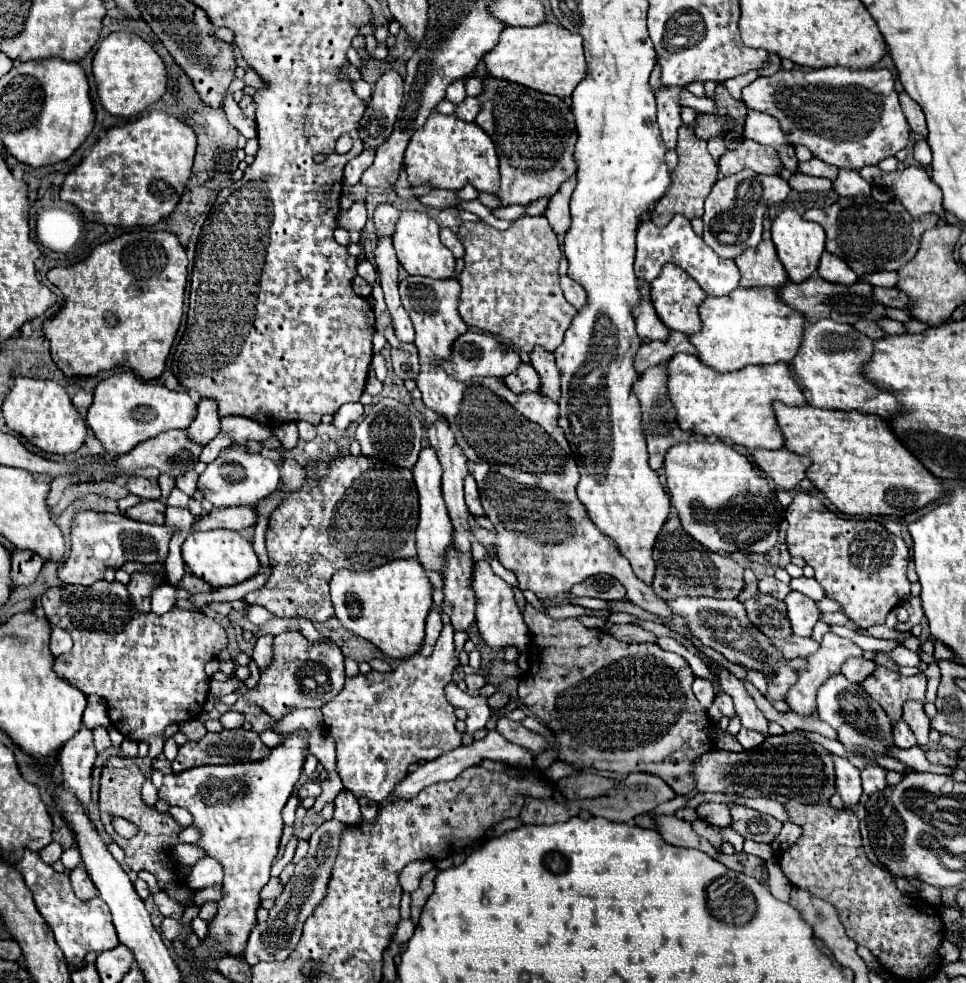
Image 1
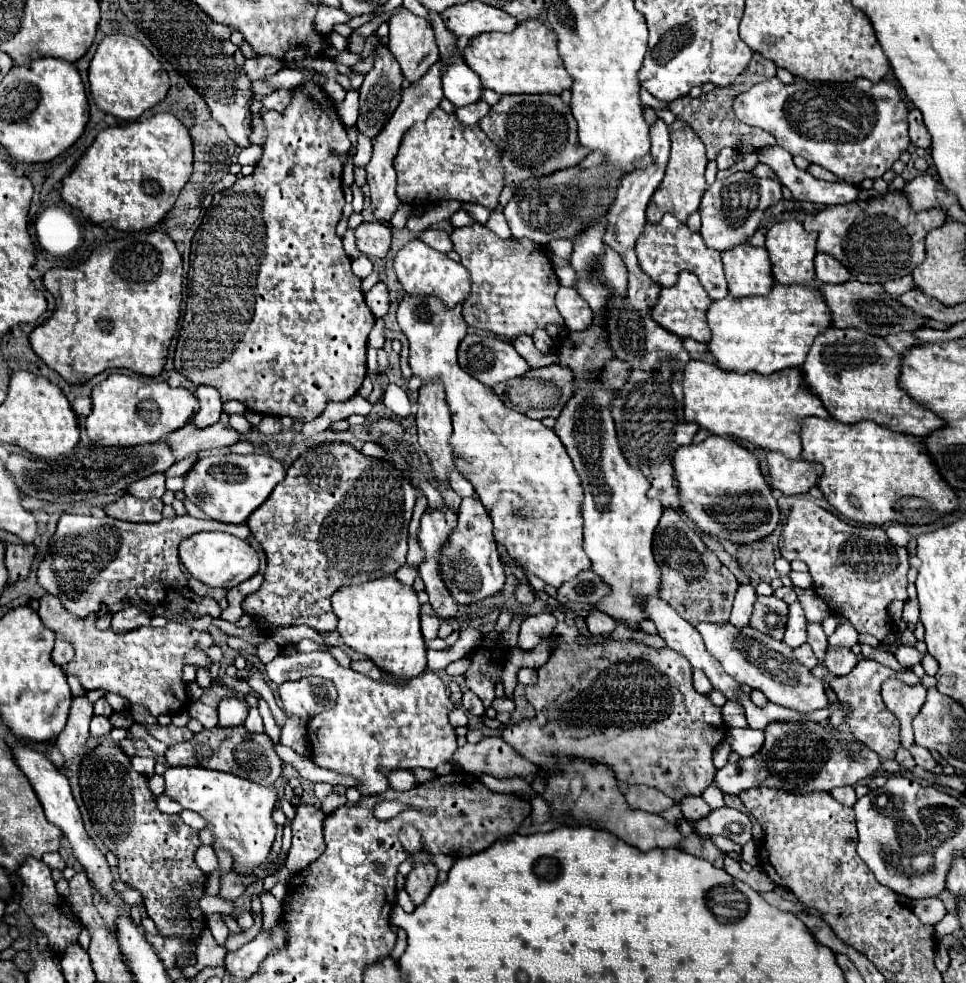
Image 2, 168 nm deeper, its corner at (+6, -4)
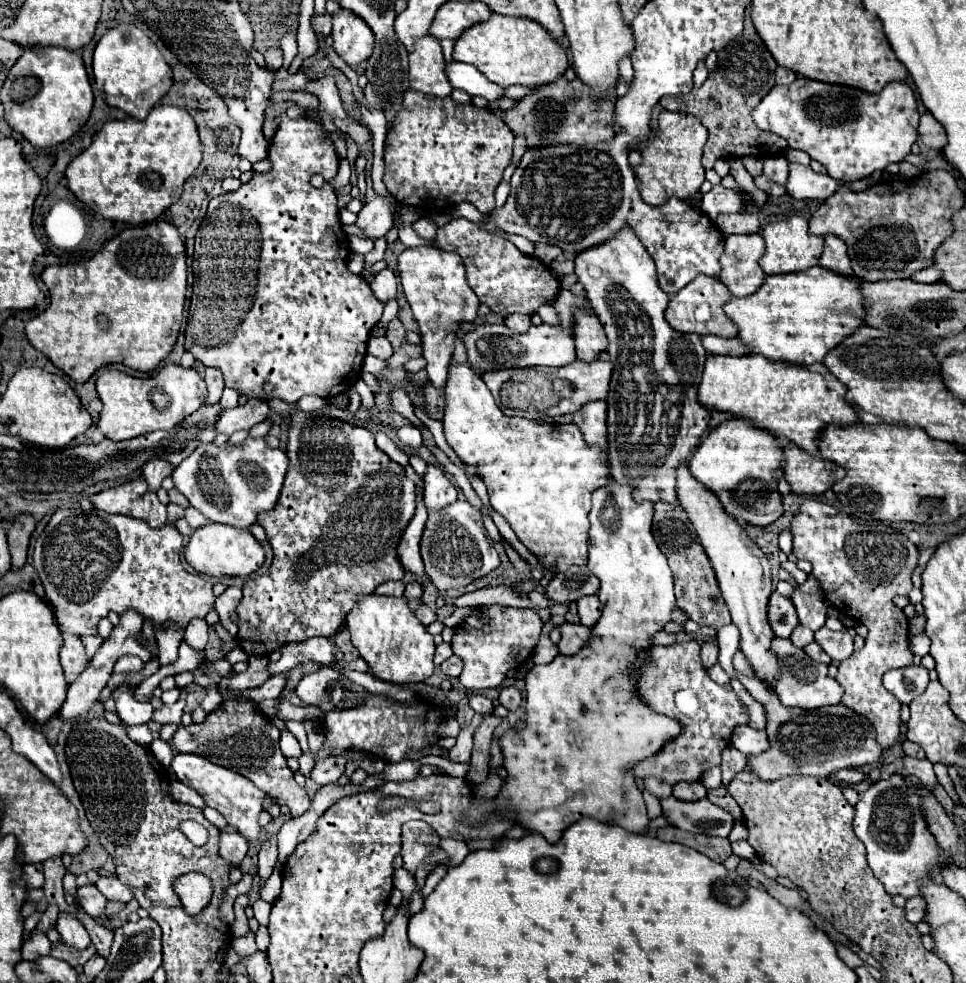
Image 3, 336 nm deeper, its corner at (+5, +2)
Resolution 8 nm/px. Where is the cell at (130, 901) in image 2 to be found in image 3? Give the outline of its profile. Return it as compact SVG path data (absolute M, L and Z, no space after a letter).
M99 877L95 887L109 899L109 901L119 901L119 903L129 903L133 899L133 893L129 887L125 887L119 879L111 877Z

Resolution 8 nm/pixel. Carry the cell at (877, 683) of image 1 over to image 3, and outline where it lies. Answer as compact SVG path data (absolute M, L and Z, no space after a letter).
M805 499L801 503L789 529L793 533L793 553L797 559L807 559L813 565L813 575L819 581L825 599L841 615L853 617L869 629L865 647L839 663L835 679L845 689L841 703L871 721L877 733L877 743L883 749L889 749L901 739L901 703L881 685L881 677L889 669L913 663L907 617L893 605L893 597L911 591L911 573L915 571L919 551L897 529L881 523L855 523L847 513L815 499Z

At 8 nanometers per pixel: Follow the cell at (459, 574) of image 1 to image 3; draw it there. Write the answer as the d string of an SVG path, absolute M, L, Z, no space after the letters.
M429 465L423 481L425 481L423 499L425 499L427 511L441 511L443 507L457 501L455 485L445 477L445 473L439 467Z

